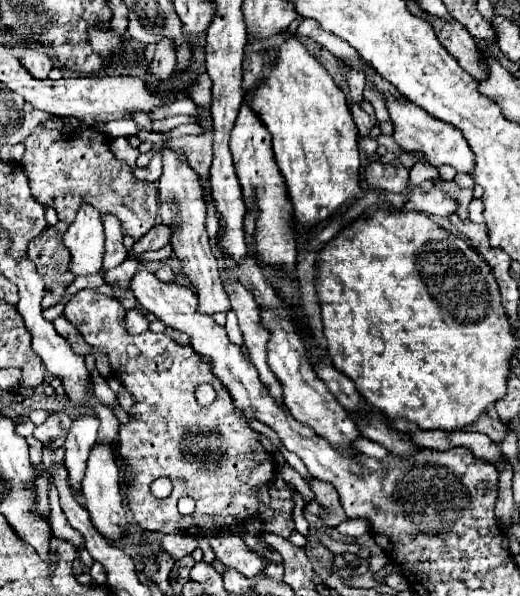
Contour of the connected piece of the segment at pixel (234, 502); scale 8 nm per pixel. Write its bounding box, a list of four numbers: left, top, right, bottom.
[64,288,294,562]

